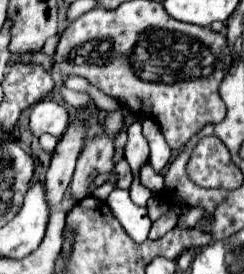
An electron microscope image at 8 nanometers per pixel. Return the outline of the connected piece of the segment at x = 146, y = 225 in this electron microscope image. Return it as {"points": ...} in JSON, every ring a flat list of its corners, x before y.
{"points":[[115,188,107,198,107,206,133,241,141,244,147,240,152,221,143,206,135,206,131,202,129,190]]}

